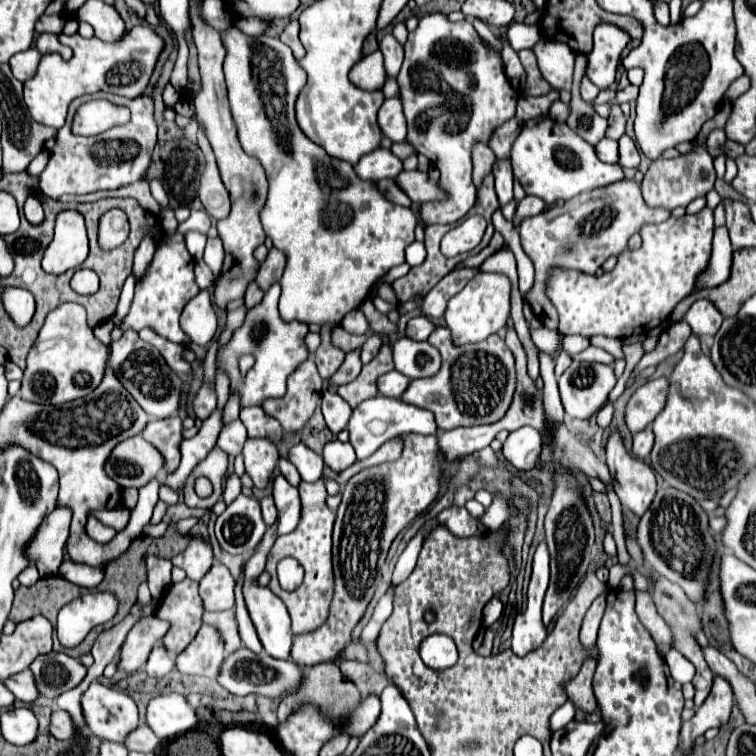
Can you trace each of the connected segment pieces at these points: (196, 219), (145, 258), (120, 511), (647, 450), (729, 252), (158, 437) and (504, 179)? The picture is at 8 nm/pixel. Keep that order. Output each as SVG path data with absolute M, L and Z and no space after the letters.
M191 209L191 217L189 217L187 221L183 221L183 223L179 223L177 233L187 235L189 231L199 231L201 235L207 235L209 227L211 227L211 217L209 217L205 211L195 211L195 209Z
M147 235L147 237L143 237L141 245L139 245L139 247L137 247L137 251L135 251L135 265L133 265L133 273L135 273L135 277L137 277L137 279L139 279L139 277L145 273L145 269L149 267L149 261L151 261L153 253L155 253L155 239L153 239L151 235Z
M117 507L113 511L91 511L93 515L97 515L97 519L109 527L113 527L115 531L123 531L129 523L129 517L131 517L131 509L127 507Z
M647 427L633 437L633 449L631 451L633 451L635 457L641 457L643 461L649 461L653 443L655 443L655 433L653 433L651 427Z
M717 227L713 235L713 249L709 257L709 265L703 271L703 275L697 277L697 289L707 289L707 287L717 287L725 283L731 275L731 263L733 263L733 247L729 241L729 229Z
M167 417L159 421L149 421L149 425L143 429L143 437L155 445L161 455L165 457L165 471L171 473L177 469L177 463L181 461L181 441L183 441L183 421L181 417Z
M495 161L493 165L495 175L495 191L499 197L499 205L507 205L513 201L513 171L509 161Z

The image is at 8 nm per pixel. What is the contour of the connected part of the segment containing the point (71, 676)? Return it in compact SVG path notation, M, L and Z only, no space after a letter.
M57 651L37 657L29 669L35 675L41 695L49 699L77 687L87 675L87 667L79 659Z

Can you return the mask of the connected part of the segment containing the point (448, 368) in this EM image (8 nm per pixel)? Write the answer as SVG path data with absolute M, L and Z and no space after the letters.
M437 327L429 337L429 343L441 353L441 369L433 377L411 381L401 399L433 411L435 421L443 431L499 421L509 409L515 391L515 359L505 341L499 335L491 335L481 343L453 345L449 329Z

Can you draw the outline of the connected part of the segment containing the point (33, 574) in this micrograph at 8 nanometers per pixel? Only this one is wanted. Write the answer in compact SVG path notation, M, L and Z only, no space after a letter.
M29 565L29 567L25 567L21 573L19 573L19 581L21 581L21 585L35 585L37 581L39 581L39 573L37 573L37 569L33 567L33 565Z

